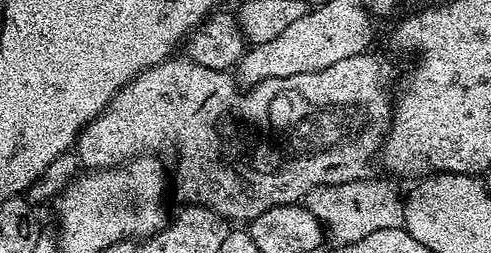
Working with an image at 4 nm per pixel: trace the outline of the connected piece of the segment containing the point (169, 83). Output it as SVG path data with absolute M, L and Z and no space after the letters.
M373 54L355 56L354 58L342 58L342 62L334 62L334 66L326 66L326 70L314 70L310 74L290 74L290 78L270 78L248 87L241 87L228 72L210 70L206 66L198 66L198 62L187 58L169 58L160 64L139 72L129 84L124 84L114 94L114 98L85 128L81 128L76 138L74 153L84 163L88 170L98 168L118 168L122 164L134 160L145 154L158 154L164 148L172 148L176 155L176 180L174 176L174 192L184 199L185 205L201 204L203 208L214 210L219 216L229 222L243 220L252 221L260 214L271 210L276 206L287 204L299 204L318 186L327 184L341 184L342 182L354 182L355 180L367 180L373 175L372 163L377 163L381 155L388 129L392 123L392 110L394 96L388 87L392 84L392 68L384 60L379 60Z

